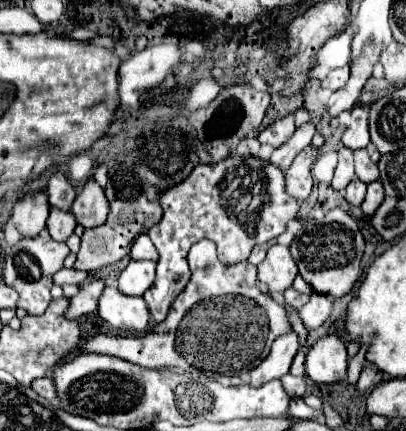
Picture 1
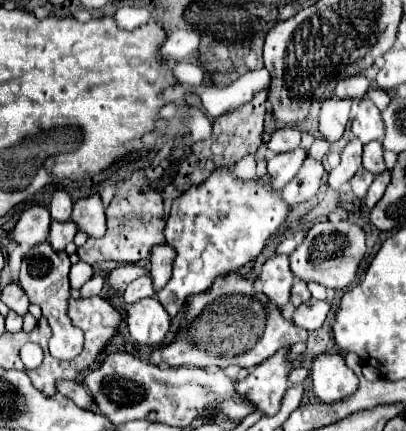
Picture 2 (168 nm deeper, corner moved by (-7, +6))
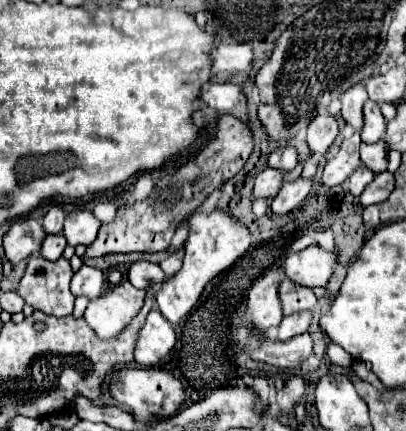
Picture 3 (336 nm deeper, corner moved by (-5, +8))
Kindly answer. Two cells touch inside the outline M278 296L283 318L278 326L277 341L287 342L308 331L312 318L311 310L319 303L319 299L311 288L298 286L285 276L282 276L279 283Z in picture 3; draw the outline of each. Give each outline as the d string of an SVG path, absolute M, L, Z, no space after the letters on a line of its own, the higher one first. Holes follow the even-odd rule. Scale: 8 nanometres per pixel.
M282 276L279 283L278 296L283 317L295 314L295 312L311 311L319 303L319 299L311 288L298 286L285 276Z
M311 311L295 312L295 314L283 317L278 326L277 341L287 342L294 336L299 336L303 332L308 331L311 318Z

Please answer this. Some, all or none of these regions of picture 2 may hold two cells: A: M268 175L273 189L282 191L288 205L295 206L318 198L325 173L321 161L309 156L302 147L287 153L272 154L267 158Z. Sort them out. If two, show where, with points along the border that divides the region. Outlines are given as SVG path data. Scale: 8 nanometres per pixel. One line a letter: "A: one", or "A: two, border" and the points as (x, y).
A: two, border (308, 155), (301, 161), (295, 175), (282, 190)

